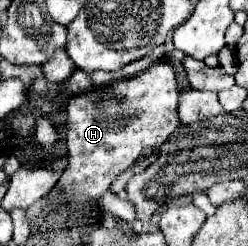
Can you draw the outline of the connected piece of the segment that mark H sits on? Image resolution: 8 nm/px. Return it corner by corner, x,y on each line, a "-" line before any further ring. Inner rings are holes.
155,62
139,76
73,94
67,104
69,164
59,180
59,188
27,208
27,220
35,222
41,210
53,202
77,202
83,208
87,202
99,200
119,172
147,150
157,150
181,126
177,104
179,88
169,62

